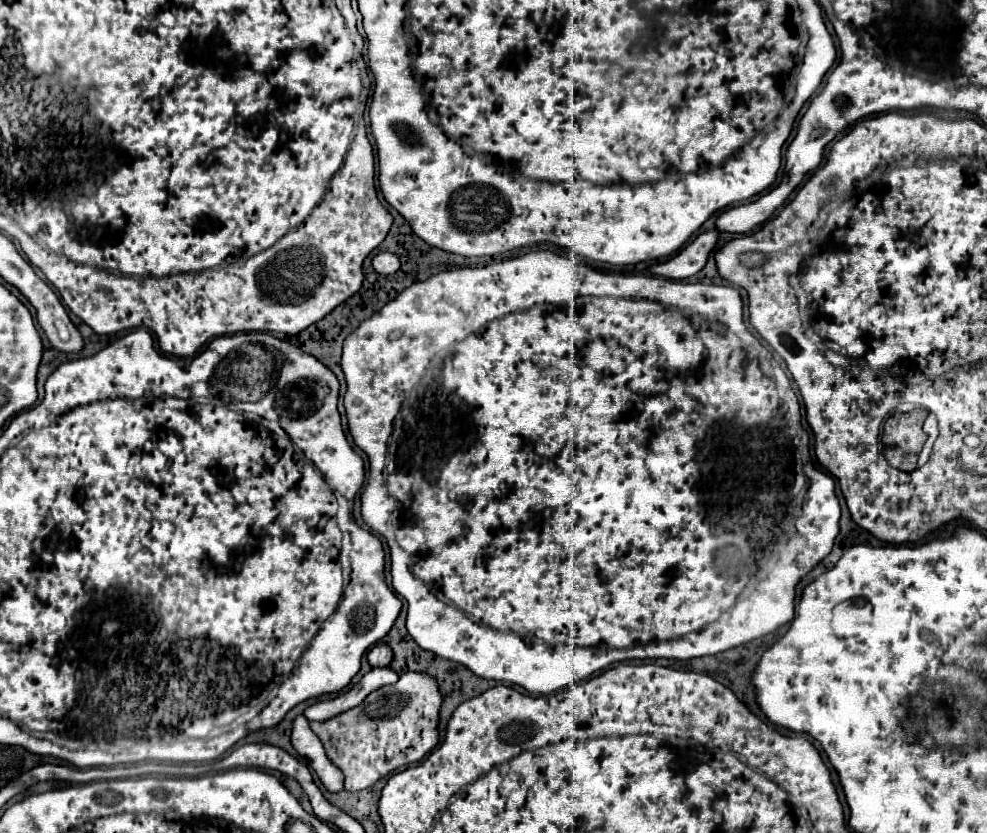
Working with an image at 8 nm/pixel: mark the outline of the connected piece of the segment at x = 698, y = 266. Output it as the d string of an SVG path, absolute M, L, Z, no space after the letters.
M717 231L699 233L681 253L677 253L669 261L655 263L649 271L653 275L665 277L665 279L685 279L685 277L691 277L691 275L699 273L705 267L707 257L709 257L711 249L715 247L715 243L717 243Z

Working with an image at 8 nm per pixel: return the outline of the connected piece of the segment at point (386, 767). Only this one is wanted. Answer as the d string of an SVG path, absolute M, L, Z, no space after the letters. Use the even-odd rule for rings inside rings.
M405 671L397 683L373 691L361 707L353 707L327 721L311 721L311 729L323 741L327 757L343 771L345 789L353 791L351 785L359 785L355 791L361 791L375 785L381 777L421 761L435 749L439 743L441 699L439 685L431 675ZM365 759L369 759L369 765L365 765ZM365 775L369 779L365 779Z

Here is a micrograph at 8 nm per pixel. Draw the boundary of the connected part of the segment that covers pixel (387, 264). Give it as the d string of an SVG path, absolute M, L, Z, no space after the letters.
M377 253L373 257L373 269L381 275L392 275L399 269L399 259L393 253Z

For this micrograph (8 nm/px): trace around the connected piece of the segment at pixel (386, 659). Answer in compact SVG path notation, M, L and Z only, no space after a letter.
M377 643L371 651L369 651L369 663L371 667L387 667L391 663L391 657L393 657L393 651L387 643Z

